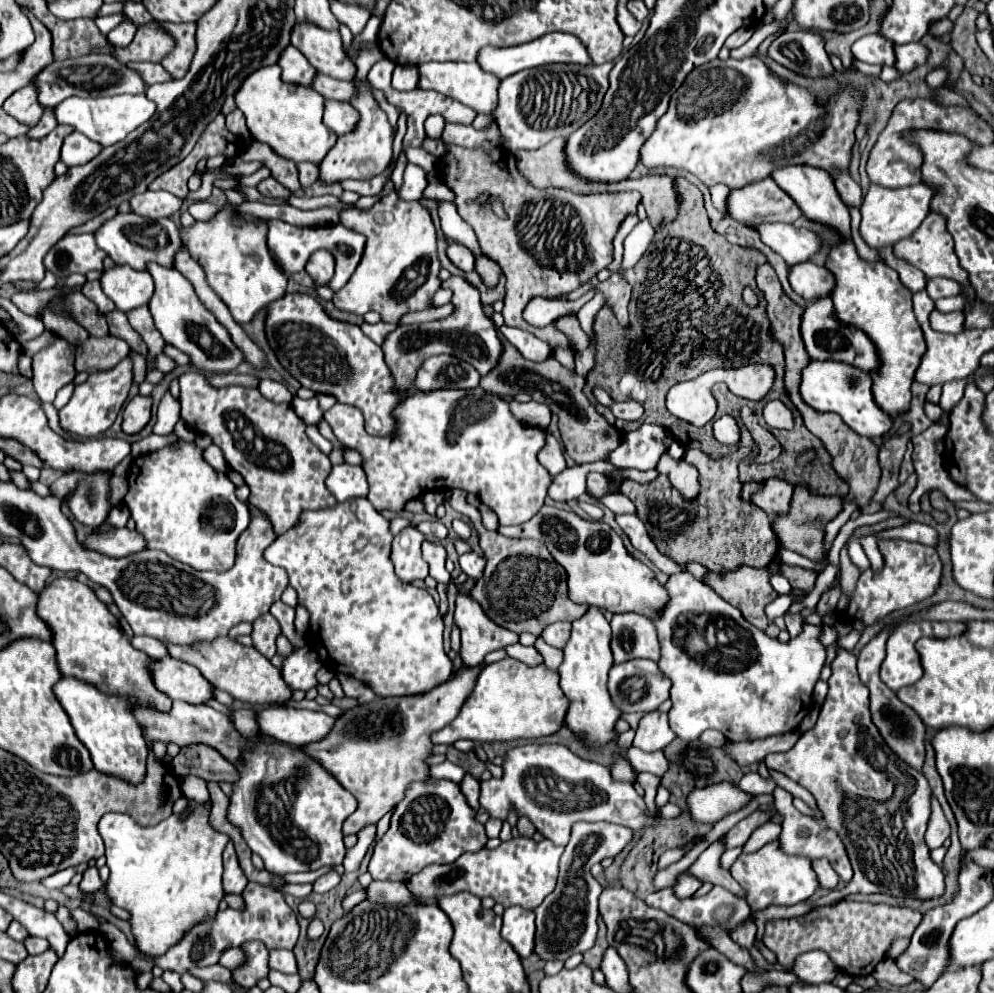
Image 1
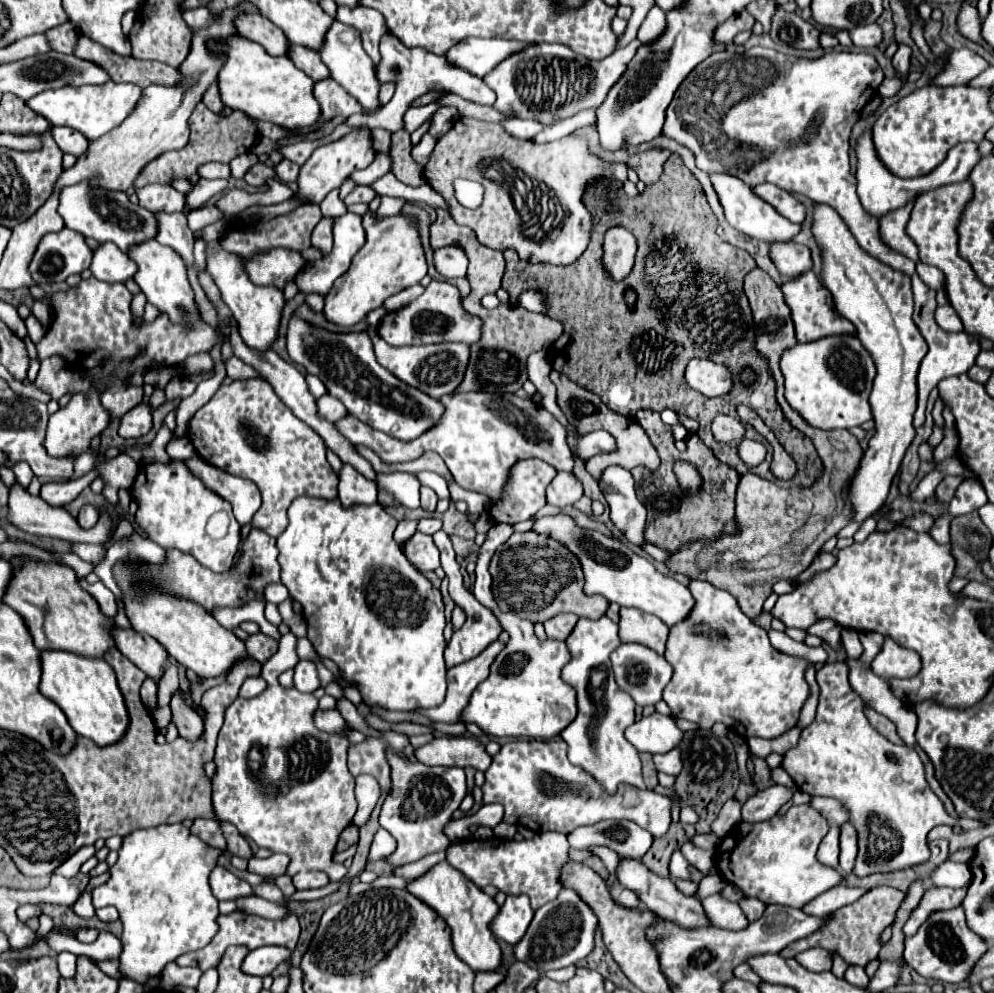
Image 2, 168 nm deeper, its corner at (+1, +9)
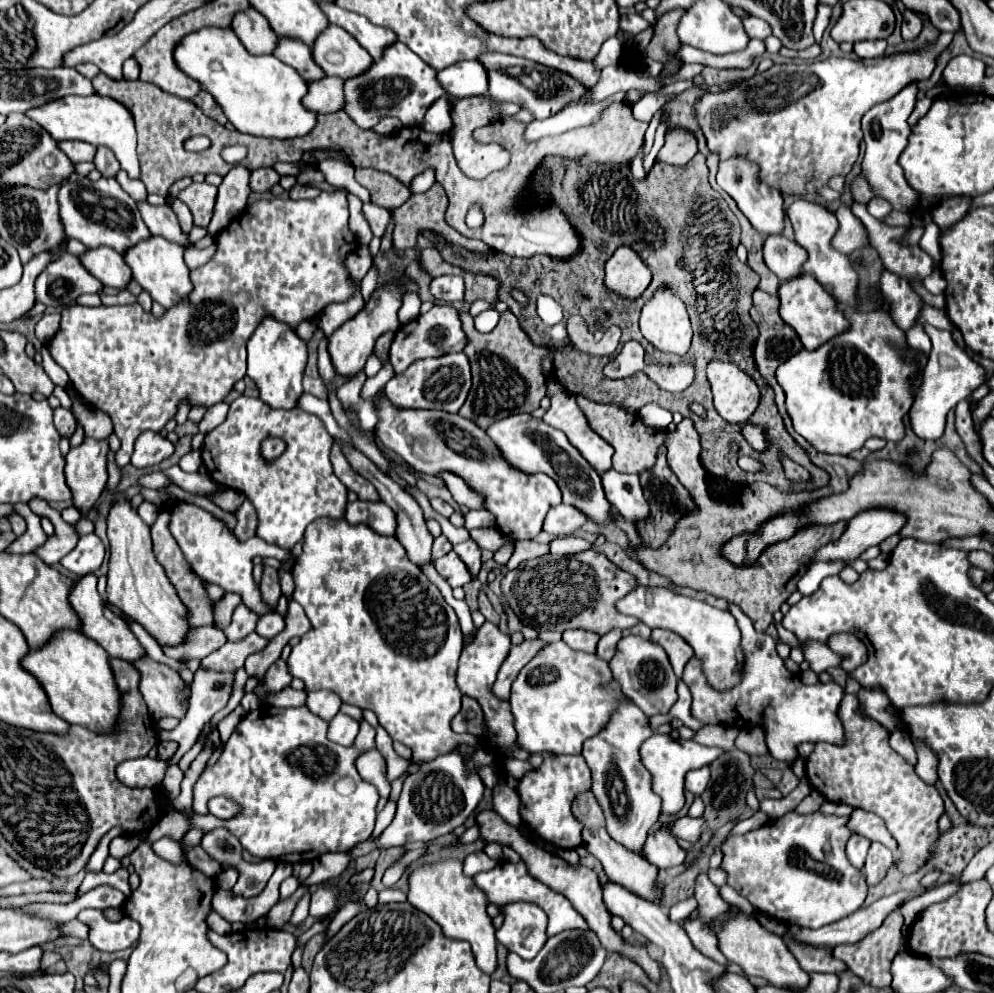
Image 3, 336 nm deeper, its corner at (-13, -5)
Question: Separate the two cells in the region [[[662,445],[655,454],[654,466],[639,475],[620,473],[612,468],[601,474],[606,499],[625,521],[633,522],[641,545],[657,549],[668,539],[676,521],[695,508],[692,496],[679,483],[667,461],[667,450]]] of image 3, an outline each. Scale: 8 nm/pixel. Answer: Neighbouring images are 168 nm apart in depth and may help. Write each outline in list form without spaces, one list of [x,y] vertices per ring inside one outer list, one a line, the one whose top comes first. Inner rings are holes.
[[[662,445],[657,450],[655,454],[654,466],[650,470],[643,471],[639,474],[639,481],[642,487],[642,492],[648,502],[650,515],[643,520],[637,520],[635,522],[635,530],[639,539],[641,540],[641,545],[646,547],[651,547],[657,549],[665,543],[668,539],[669,533],[674,530],[676,521],[688,514],[695,508],[692,496],[689,492],[679,483],[678,478],[670,469],[667,461],[667,450],[665,445]]]
[[[609,468],[601,474],[601,479],[606,499],[625,521],[635,523],[650,515],[639,475],[620,473]]]

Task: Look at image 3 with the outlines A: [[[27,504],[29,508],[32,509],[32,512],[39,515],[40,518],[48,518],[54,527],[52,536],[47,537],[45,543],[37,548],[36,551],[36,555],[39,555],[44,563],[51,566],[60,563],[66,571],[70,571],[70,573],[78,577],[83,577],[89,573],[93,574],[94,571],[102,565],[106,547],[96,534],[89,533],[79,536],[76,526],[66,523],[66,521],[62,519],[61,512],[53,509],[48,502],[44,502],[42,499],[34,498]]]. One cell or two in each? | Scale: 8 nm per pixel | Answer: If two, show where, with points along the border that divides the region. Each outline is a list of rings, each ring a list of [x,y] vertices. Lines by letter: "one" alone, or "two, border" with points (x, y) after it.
A: two, border (80, 536), (71, 549), (59, 562)

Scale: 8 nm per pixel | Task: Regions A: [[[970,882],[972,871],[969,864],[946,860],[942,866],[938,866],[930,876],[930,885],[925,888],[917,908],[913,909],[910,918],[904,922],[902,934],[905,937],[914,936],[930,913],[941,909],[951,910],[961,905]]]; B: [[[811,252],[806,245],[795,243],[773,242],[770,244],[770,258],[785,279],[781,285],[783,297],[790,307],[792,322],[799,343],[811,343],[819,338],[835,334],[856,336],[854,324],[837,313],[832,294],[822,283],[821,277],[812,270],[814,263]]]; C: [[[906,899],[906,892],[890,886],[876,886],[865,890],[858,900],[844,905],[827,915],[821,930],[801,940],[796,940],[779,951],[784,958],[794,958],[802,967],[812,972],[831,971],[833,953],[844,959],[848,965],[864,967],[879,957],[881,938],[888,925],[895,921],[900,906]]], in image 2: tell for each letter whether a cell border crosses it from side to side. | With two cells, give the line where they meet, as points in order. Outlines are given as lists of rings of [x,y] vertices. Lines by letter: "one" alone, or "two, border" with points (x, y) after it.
A: two, border (930, 885), (948, 886), (966, 887)
B: two, border (811, 270), (798, 275), (785, 280)
C: two, border (833, 952), (821, 946), (810, 946), (792, 957)

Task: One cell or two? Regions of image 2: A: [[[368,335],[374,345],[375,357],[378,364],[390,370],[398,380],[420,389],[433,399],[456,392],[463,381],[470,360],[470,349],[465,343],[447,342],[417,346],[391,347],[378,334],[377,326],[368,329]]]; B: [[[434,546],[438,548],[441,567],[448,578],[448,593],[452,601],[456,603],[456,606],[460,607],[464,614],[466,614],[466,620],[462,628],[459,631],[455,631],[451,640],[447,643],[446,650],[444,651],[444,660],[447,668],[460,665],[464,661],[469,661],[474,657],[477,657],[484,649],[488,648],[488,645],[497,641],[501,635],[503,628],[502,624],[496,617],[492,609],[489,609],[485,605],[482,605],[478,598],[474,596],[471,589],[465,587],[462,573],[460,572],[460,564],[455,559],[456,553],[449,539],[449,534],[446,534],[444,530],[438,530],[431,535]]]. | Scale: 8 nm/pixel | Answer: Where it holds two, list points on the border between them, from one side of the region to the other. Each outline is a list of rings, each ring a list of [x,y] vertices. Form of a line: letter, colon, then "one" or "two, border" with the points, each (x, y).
A: one
B: one

